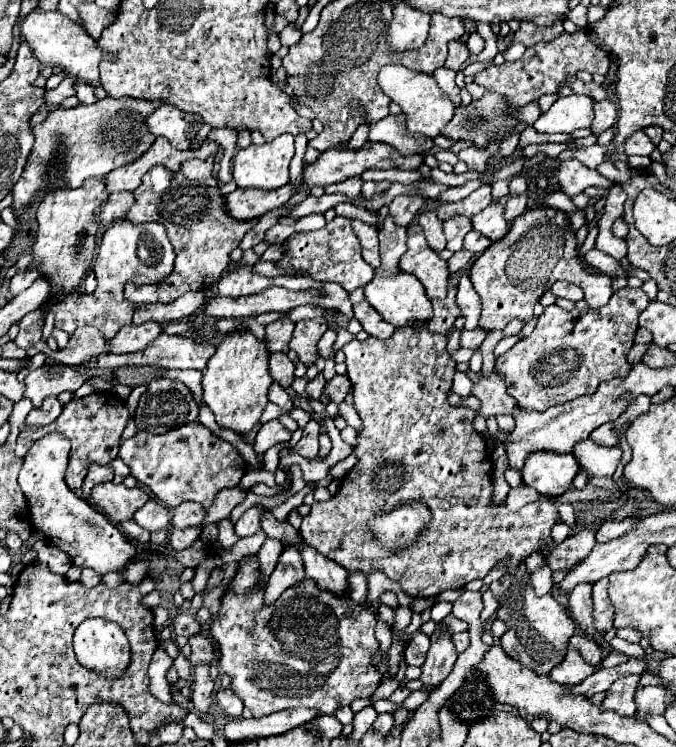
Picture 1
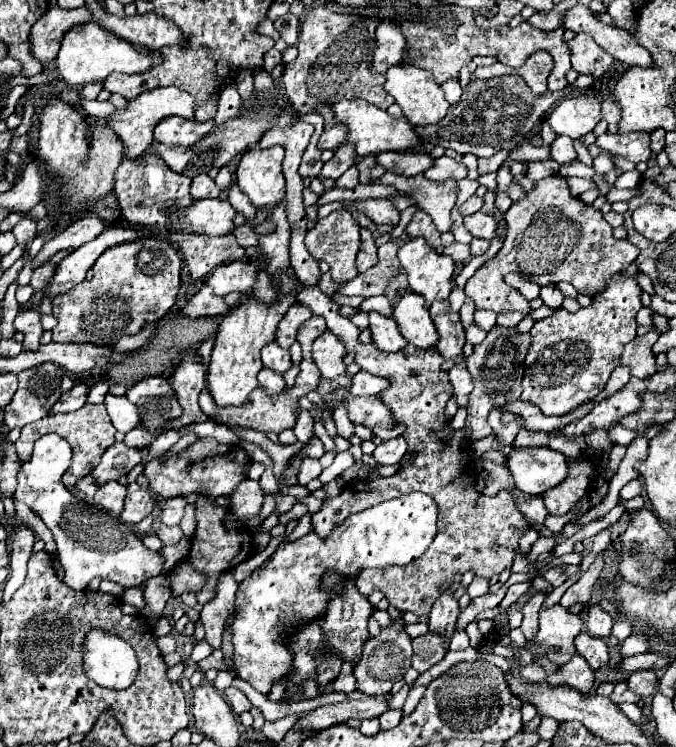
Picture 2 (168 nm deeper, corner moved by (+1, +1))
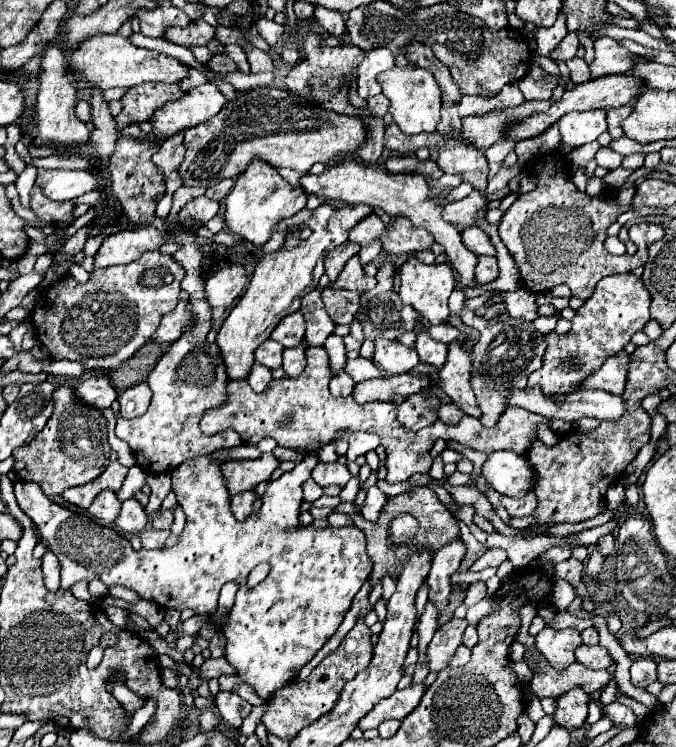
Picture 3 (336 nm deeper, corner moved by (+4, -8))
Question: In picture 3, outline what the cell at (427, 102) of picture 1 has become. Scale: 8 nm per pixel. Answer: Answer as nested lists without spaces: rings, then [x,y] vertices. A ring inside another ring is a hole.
[[[413,66],[413,68],[391,68],[381,72],[377,76],[383,94],[389,98],[391,106],[389,112],[395,120],[395,124],[401,128],[403,134],[421,134],[421,132],[433,132],[439,124],[439,110],[441,110],[441,90],[433,78],[433,74],[425,68]]]

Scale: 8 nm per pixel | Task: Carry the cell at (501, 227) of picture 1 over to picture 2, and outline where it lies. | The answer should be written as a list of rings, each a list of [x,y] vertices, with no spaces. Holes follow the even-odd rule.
[[[474,213],[464,217],[466,229],[478,239],[494,239],[496,237],[496,221],[486,213]]]

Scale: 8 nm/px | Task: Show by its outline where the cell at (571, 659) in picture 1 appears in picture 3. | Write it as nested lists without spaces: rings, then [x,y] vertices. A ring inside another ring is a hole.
[[[571,688],[563,696],[559,696],[555,702],[553,720],[569,730],[583,726],[587,720],[587,700],[589,696],[581,688]]]

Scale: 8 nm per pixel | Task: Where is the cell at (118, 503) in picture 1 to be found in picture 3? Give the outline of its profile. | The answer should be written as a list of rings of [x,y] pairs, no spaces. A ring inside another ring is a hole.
[[[105,490],[97,494],[97,500],[93,500],[93,504],[87,508],[87,514],[93,520],[102,520],[102,524],[111,524],[119,516],[119,508],[121,502],[115,498],[115,492]]]

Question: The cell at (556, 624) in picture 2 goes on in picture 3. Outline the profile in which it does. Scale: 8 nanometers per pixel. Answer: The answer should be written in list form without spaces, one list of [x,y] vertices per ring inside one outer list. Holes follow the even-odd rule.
[[[545,626],[535,636],[535,648],[547,656],[549,664],[557,670],[567,668],[575,662],[575,648],[581,644],[581,634],[575,628],[567,630],[553,630],[551,626]]]

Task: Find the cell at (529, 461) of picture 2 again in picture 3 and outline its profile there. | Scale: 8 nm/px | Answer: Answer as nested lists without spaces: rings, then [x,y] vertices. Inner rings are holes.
[[[509,450],[489,454],[481,472],[499,494],[511,498],[519,498],[531,492],[537,480],[537,472],[529,460]]]

